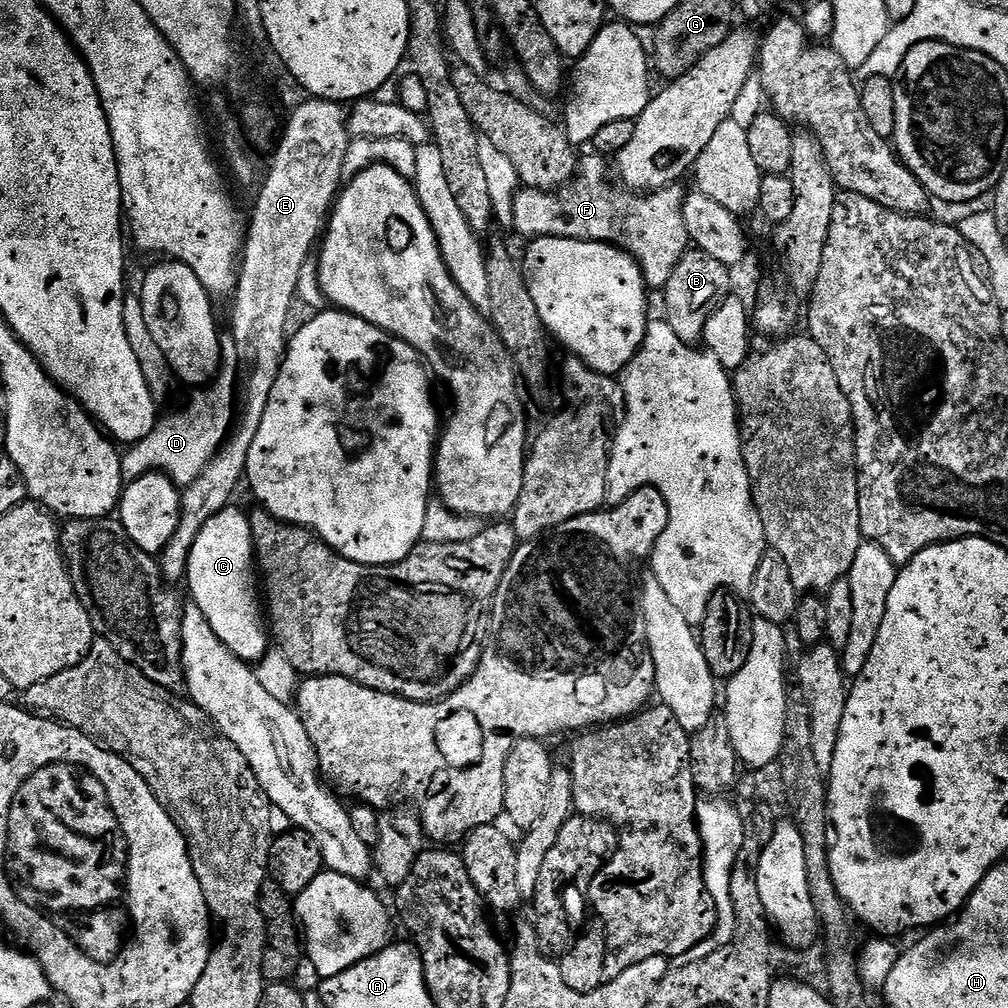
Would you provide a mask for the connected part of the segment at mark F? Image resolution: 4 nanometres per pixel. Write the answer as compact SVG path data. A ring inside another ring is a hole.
M591 155L579 161L575 176L559 190L543 192L537 188L521 187L513 198L512 228L528 236L527 238L557 236L571 240L598 240L605 244L615 244L617 248L626 249L638 262L644 275L644 283L649 289L662 290L670 282L670 274L674 274L674 266L678 266L678 262L690 248L688 226L684 217L685 189L680 189L679 183L643 194L625 190L620 186L611 188L608 185L609 161L603 155Z

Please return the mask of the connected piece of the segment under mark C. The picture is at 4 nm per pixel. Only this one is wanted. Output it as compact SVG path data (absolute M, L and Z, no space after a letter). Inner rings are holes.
M237 506L223 508L206 526L190 550L186 585L191 603L206 614L206 622L240 660L257 662L270 647L262 592L258 587L258 568L254 563L252 521Z

